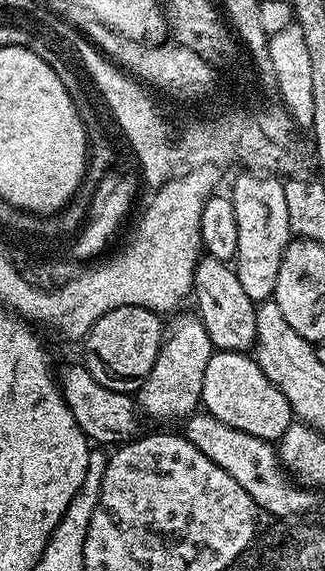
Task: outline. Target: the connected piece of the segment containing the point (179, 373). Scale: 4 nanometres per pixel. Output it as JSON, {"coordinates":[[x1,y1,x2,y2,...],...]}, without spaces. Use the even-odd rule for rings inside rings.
{"coordinates":[[193,313,186,314,174,322,174,327,169,327,162,347,158,353,156,364,152,364,152,372,144,380,136,395,136,405,143,415,150,418,179,418,185,419,199,409,204,388,204,368,208,368,208,360,215,353,214,345,210,342,204,324]]}

